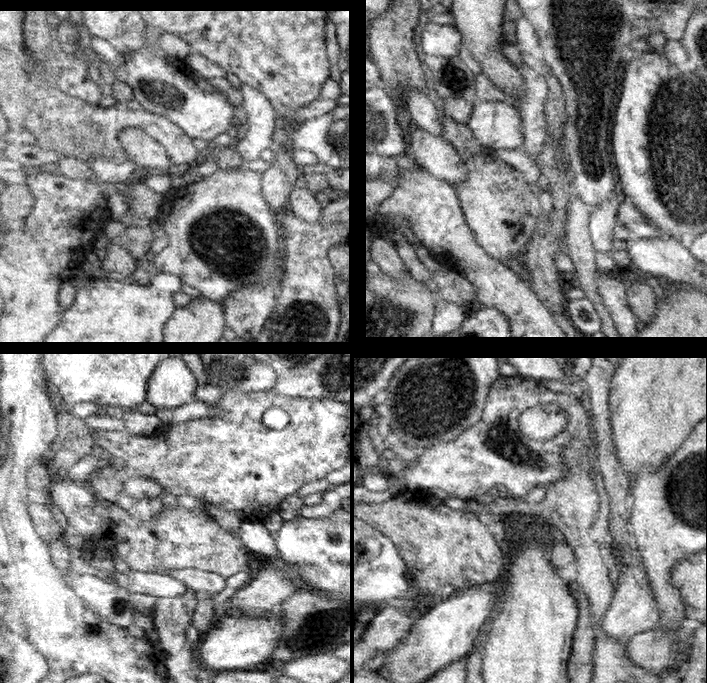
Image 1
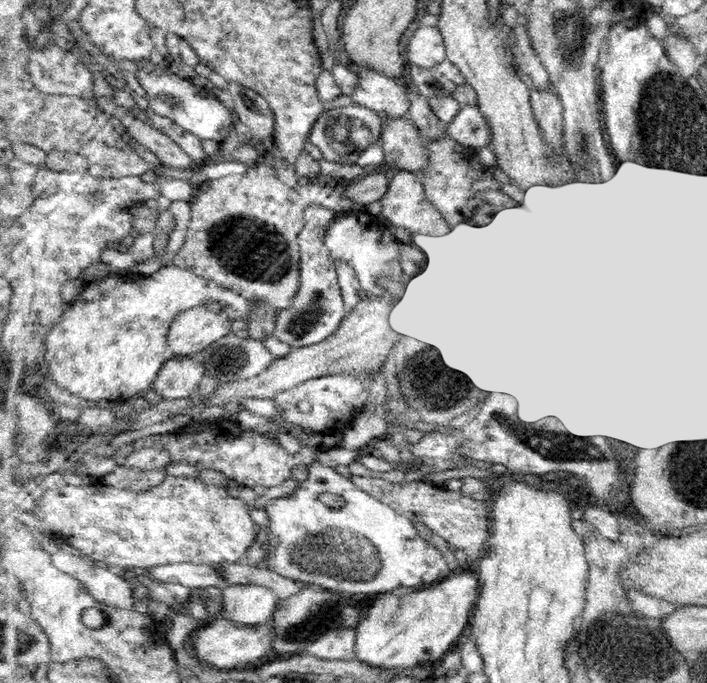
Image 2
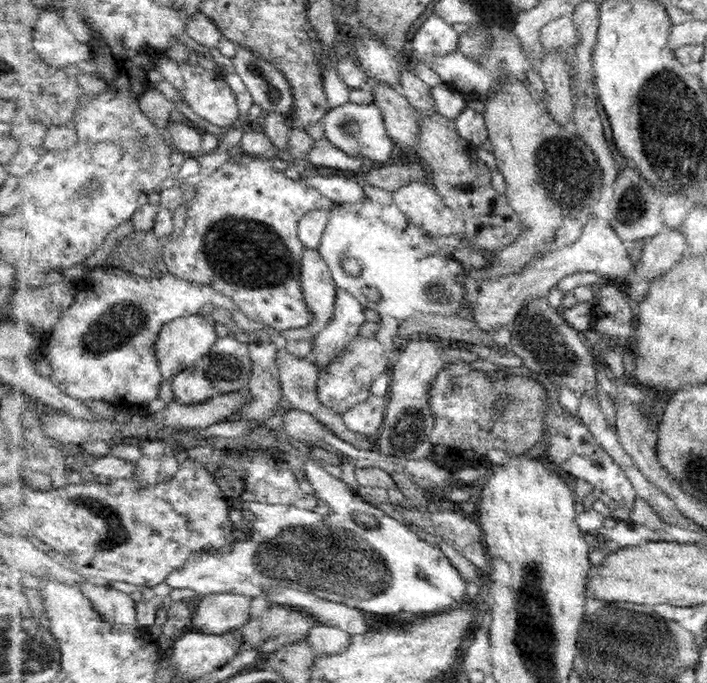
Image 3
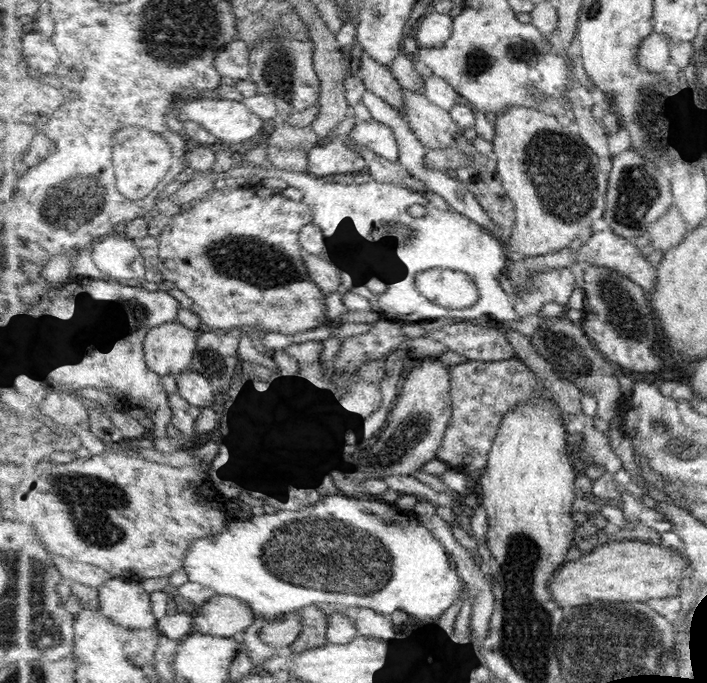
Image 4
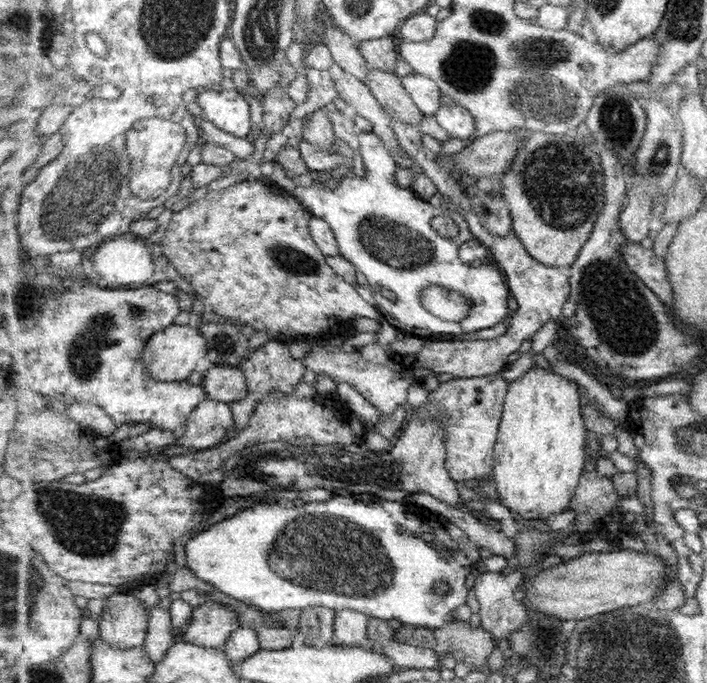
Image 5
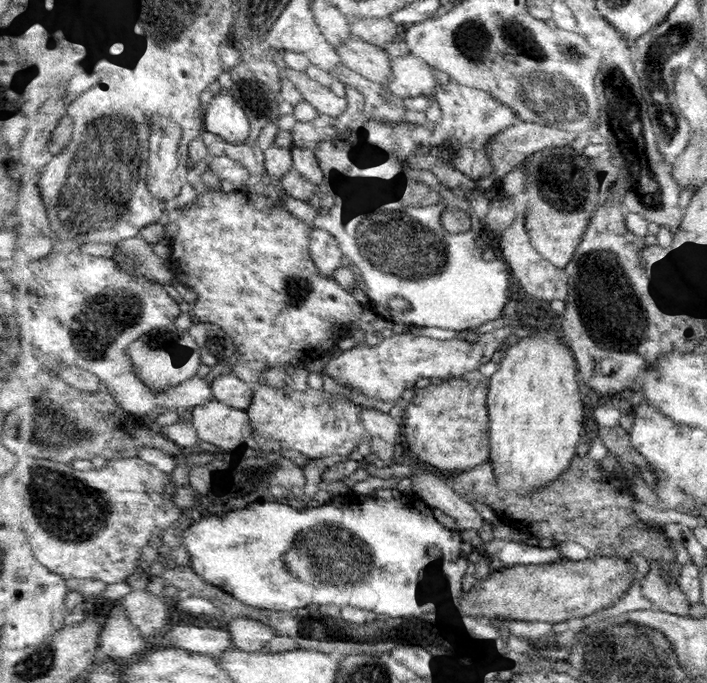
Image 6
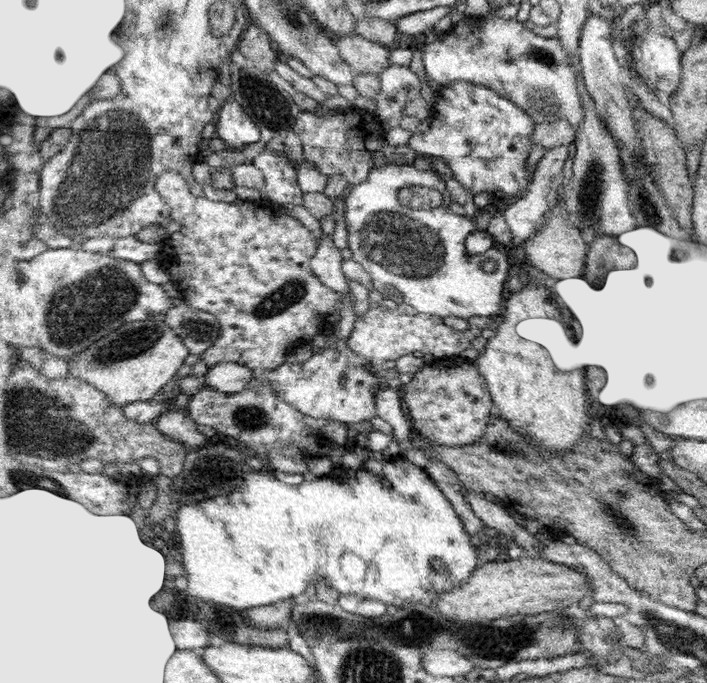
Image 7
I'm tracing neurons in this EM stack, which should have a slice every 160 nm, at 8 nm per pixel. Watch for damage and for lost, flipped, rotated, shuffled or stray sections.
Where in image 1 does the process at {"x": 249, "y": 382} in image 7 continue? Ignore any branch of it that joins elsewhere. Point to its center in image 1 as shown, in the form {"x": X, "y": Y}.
{"x": 174, "y": 385}

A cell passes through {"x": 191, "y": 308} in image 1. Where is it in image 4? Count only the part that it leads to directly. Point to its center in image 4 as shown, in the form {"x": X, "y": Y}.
{"x": 168, "y": 351}

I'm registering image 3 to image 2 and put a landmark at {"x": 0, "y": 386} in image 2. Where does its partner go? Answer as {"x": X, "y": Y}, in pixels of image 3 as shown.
{"x": 6, "y": 380}

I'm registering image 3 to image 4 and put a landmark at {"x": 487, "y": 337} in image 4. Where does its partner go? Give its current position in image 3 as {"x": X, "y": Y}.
{"x": 475, "y": 346}

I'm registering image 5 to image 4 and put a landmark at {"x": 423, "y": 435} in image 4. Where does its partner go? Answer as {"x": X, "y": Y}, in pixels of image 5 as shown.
{"x": 430, "y": 447}

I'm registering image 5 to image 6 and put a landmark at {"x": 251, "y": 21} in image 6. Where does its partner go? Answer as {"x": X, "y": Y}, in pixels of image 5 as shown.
{"x": 259, "y": 25}

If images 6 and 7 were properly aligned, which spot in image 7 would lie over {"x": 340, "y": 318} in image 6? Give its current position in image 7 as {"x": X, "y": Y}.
{"x": 336, "y": 304}

